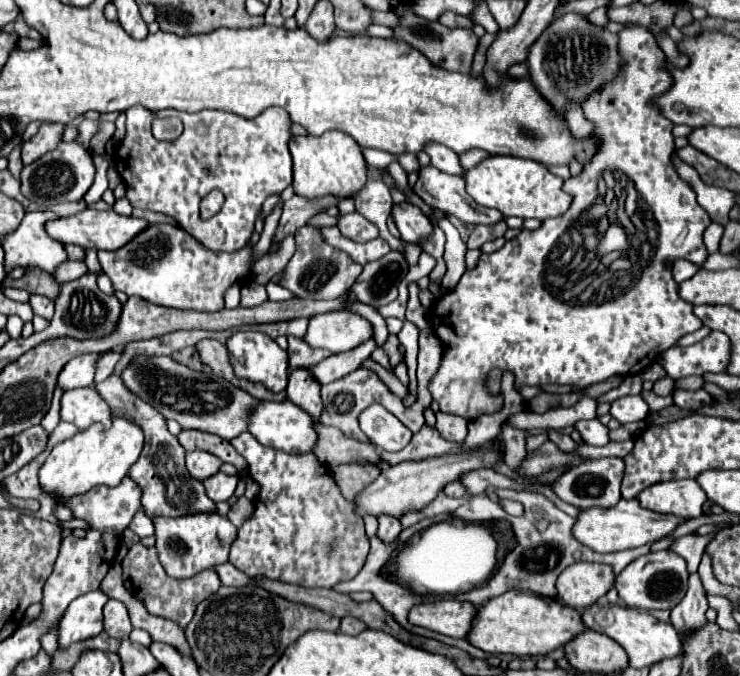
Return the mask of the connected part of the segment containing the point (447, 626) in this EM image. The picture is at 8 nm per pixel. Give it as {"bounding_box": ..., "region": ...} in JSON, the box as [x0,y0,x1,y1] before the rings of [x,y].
{"bounding_box":[409,599,479,637],"region":[[[439,599],[435,603],[423,603],[409,611],[409,621],[413,625],[431,629],[449,637],[467,637],[473,617],[477,617],[479,607],[469,601]]]}

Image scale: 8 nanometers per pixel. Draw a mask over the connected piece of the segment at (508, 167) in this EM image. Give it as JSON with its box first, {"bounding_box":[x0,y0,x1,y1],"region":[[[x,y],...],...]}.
{"bounding_box":[465,155,571,219],"region":[[[495,155],[483,159],[479,165],[465,173],[465,189],[473,197],[475,203],[483,207],[499,209],[505,217],[521,217],[521,219],[549,219],[559,217],[569,207],[571,197],[561,189],[563,179],[553,175],[543,163],[507,155]]]}

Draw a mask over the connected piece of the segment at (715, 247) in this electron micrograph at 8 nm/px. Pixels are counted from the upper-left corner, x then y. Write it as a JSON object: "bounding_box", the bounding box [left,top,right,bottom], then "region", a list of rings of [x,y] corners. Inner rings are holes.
{"bounding_box":[703,222,724,254],"region":[[[712,222],[704,231],[703,241],[709,254],[719,251],[719,244],[724,232],[724,227]]]}

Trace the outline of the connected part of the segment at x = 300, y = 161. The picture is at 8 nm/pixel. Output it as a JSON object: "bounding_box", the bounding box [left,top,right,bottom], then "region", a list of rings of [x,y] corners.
{"bounding_box":[289,129,367,199],"region":[[[331,129],[319,137],[301,135],[289,141],[289,151],[293,157],[293,189],[297,195],[307,199],[323,197],[323,195],[339,195],[351,197],[367,181],[367,163],[363,159],[363,151],[353,141],[353,137],[345,135],[343,131]]]}

